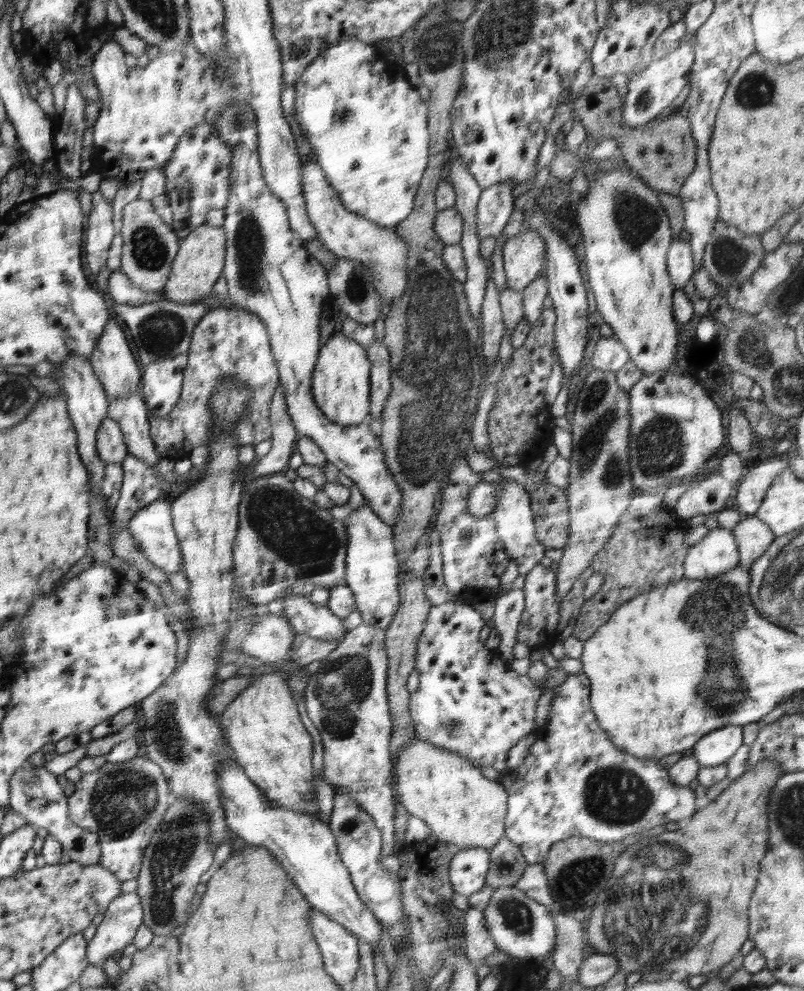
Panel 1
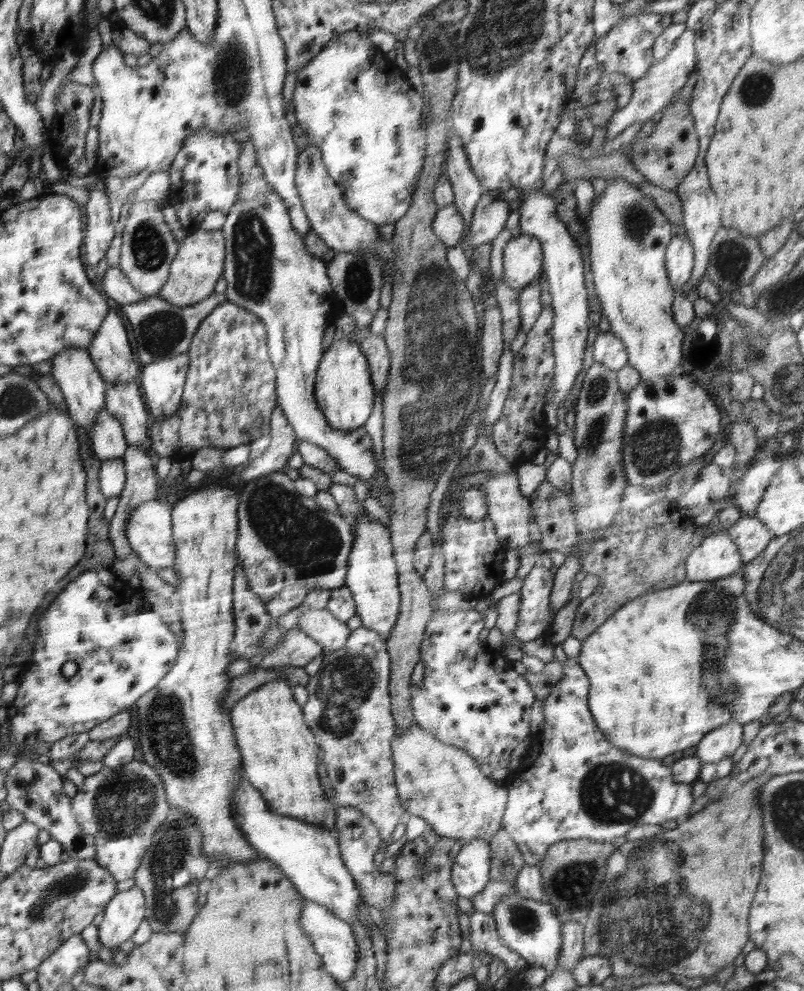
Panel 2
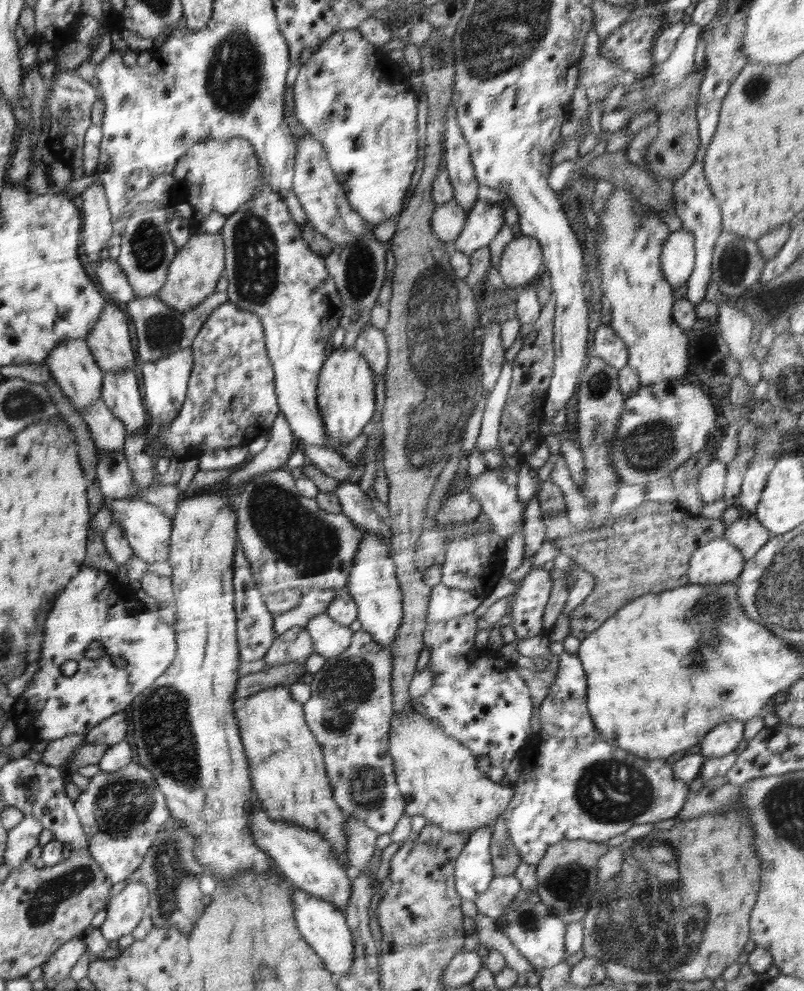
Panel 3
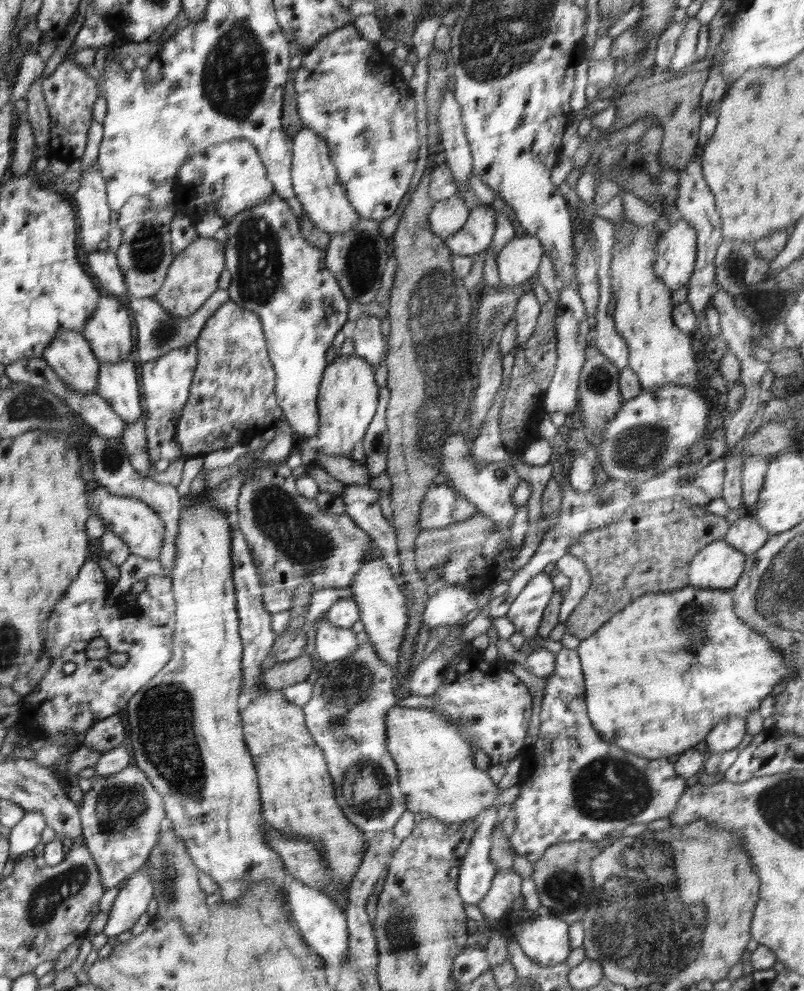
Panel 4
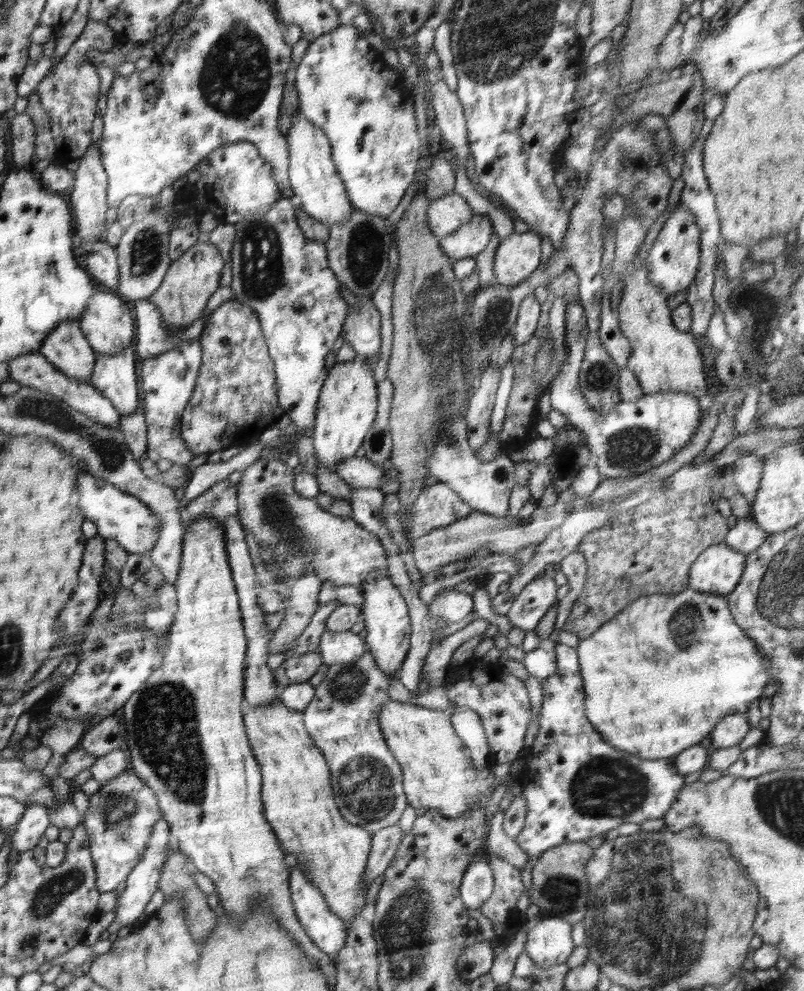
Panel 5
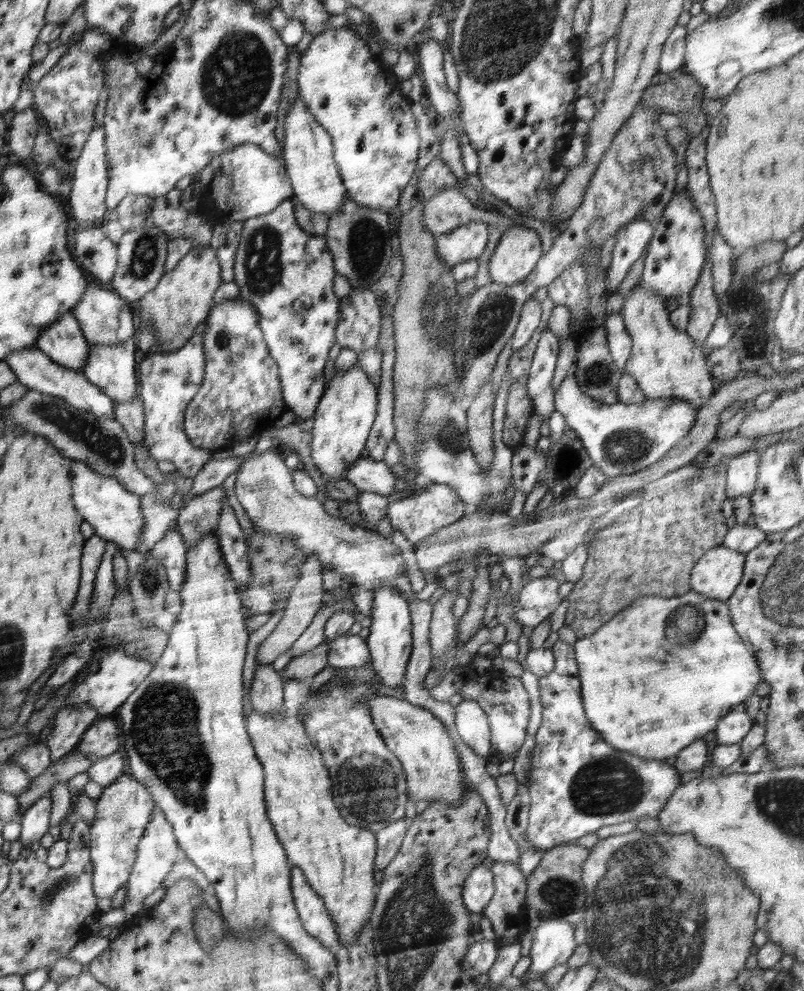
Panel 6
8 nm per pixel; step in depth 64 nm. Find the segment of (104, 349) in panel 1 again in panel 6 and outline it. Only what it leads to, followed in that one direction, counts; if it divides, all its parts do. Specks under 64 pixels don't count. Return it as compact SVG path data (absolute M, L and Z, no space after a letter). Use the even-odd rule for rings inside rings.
M89 286L73 315L89 344L119 344L134 334L134 318L128 304L108 288Z

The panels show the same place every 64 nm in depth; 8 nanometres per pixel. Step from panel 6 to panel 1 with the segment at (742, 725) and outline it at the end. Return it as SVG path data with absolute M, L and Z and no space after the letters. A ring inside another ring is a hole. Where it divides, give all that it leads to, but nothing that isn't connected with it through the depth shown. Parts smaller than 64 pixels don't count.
M728 725L718 728L700 738L692 747L691 756L702 766L718 766L742 746L743 726Z

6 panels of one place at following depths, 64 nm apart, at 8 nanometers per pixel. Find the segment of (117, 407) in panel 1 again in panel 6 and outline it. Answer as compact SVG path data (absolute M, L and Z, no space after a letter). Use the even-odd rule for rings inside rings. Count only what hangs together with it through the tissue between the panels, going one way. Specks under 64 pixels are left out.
M136 341L90 344L82 374L101 387L113 402L128 402L136 396Z

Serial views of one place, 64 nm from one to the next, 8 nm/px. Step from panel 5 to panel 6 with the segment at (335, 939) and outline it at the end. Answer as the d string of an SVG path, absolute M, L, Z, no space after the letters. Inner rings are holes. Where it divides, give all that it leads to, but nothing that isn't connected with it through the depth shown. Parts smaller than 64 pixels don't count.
M291 866L290 882L294 904L306 933L320 940L322 947L332 951L340 948L337 924L328 914L323 898L306 880L303 869Z

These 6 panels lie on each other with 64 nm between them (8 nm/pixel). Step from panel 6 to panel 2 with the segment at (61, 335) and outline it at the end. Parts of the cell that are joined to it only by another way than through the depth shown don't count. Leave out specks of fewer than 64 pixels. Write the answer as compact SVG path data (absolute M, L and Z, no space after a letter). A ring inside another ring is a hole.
M77 346L65 348L63 352L53 357L51 373L65 396L64 400L69 416L77 426L82 426L83 430L90 435L93 422L97 420L97 416L105 408L107 386L105 379L102 378L100 371L97 369L97 365L90 358L89 351Z

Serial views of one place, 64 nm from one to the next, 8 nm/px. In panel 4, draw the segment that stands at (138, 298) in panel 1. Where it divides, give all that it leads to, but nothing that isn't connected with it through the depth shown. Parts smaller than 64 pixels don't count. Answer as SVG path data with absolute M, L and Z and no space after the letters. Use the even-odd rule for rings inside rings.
M97 248L97 250L91 250L90 253L86 254L88 255L86 265L91 268L91 271L98 278L98 284L109 294L118 296L122 301L128 302L130 296L127 293L122 271L116 266L114 252L103 253Z

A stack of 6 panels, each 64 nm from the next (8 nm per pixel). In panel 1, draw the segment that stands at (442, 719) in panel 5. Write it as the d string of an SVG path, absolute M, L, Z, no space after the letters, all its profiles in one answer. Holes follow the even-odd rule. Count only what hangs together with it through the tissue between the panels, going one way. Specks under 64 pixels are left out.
M414 736L414 739L399 752L394 776L396 794L403 807L410 815L423 820L430 828L432 836L441 839L442 842L449 842L460 849L481 846L490 850L505 836L506 789L494 780L491 773L474 766L469 758L461 757L457 752L439 748L430 741L422 741Z

